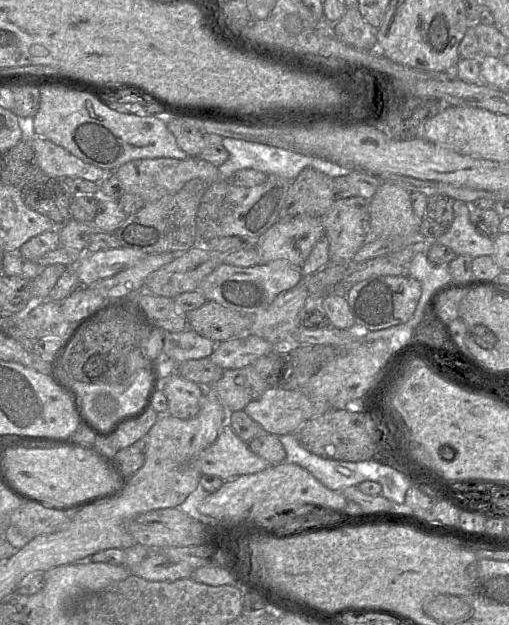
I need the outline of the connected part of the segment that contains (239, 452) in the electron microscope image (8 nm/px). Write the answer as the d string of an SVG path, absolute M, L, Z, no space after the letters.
M226 424L215 442L197 457L201 475L216 476L223 481L261 472L269 464L248 447Z

